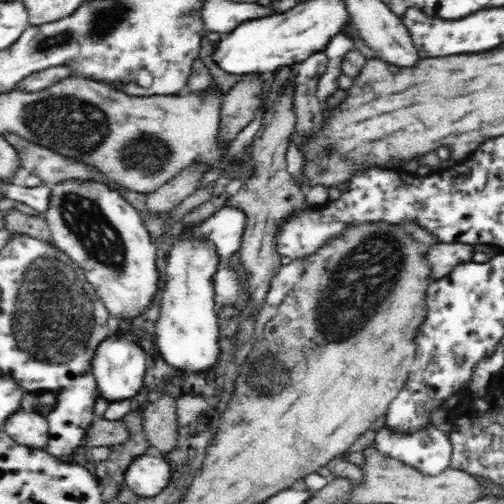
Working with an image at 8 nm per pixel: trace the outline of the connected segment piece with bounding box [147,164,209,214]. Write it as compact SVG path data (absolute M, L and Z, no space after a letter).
M207 164L188 166L178 176L174 176L172 180L168 180L166 184L150 193L147 198L147 206L150 207L151 214L168 212L174 206L179 205L181 201L196 192L204 174L207 172L209 172Z

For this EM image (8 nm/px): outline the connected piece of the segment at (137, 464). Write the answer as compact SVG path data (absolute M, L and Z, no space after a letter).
M140 455L127 464L124 472L124 483L134 492L135 497L154 497L168 486L170 480L172 480L172 468L164 457Z

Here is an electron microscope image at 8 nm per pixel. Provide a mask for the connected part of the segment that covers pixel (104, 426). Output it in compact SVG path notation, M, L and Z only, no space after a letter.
M95 420L86 430L85 446L116 446L130 438L130 431L123 420Z

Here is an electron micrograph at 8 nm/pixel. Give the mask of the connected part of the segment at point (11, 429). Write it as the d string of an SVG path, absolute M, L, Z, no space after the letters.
M23 408L18 410L6 422L3 430L22 446L42 449L47 446L49 426L46 418L39 414L38 409L28 412Z

